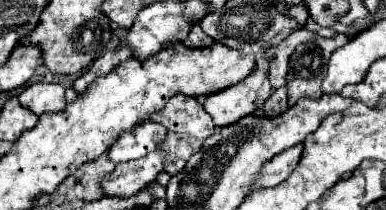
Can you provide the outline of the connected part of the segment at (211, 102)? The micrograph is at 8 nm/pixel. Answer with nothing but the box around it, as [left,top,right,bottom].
[204,43,272,127]

